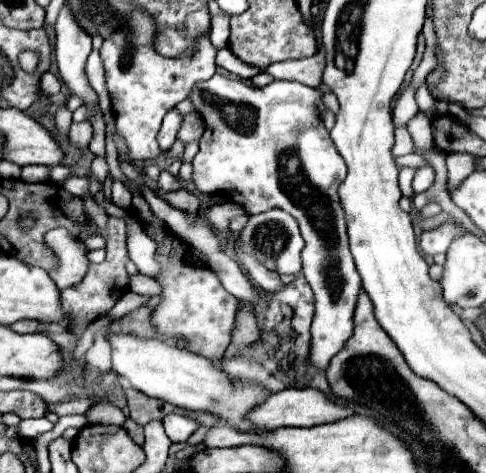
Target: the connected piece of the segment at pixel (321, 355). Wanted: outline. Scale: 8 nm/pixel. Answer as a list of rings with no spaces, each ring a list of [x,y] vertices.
[[[215,74],[211,80],[197,84],[189,96],[197,106],[197,112],[205,120],[205,134],[201,148],[193,160],[193,184],[203,194],[223,194],[231,202],[237,202],[247,214],[267,212],[281,208],[299,220],[299,228],[305,240],[303,250],[303,274],[315,292],[315,320],[311,326],[311,360],[325,370],[331,356],[343,348],[353,332],[353,310],[361,290],[361,276],[355,268],[349,252],[345,214],[337,196],[339,180],[345,176],[345,164],[339,156],[329,132],[323,126],[321,112],[325,104],[315,88],[307,88],[295,82],[271,82],[265,88],[249,86],[239,78]]]

